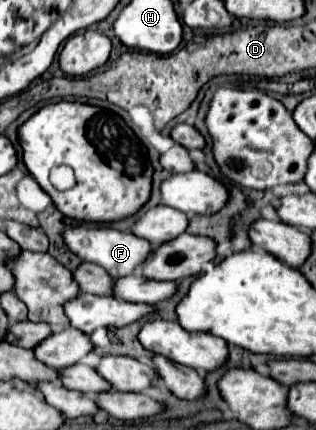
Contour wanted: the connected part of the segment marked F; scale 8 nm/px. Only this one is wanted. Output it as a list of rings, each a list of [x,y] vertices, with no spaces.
[[[82,225],[82,227],[76,227],[76,229],[66,229],[66,245],[70,245],[70,249],[74,249],[74,253],[82,261],[96,263],[96,265],[104,267],[114,279],[136,273],[136,269],[142,267],[152,255],[152,245],[146,239],[140,239],[134,233],[116,231],[112,227]]]

